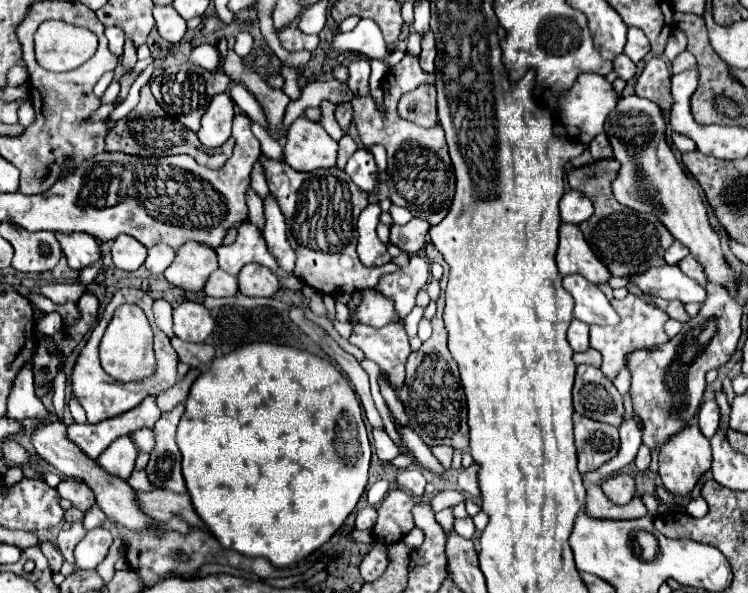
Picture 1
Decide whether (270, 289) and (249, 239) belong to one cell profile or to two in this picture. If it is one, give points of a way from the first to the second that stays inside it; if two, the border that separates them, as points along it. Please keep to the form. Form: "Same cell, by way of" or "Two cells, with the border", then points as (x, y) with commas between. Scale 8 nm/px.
Two cells, with the border (237, 277), (239, 275), (239, 272), (246, 265), (252, 263), (261, 264), (261, 266), (266, 266), (267, 268), (270, 268), (276, 275), (279, 275)

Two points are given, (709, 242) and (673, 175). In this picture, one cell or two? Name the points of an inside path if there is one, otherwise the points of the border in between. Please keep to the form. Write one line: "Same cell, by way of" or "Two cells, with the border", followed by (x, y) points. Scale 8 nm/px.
Same cell, by way of (684, 212)

